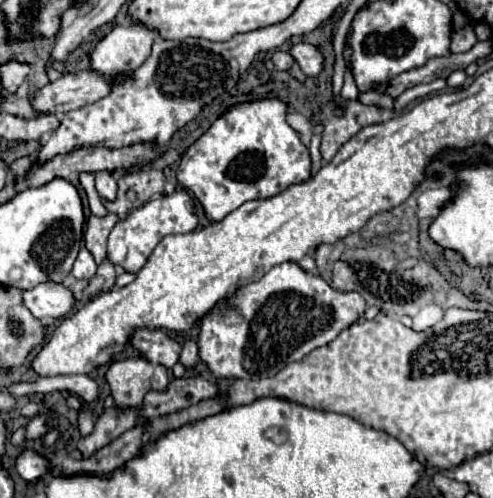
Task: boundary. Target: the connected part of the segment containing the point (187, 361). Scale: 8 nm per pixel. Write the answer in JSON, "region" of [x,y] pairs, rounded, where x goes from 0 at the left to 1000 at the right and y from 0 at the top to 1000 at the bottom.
{"region":[[[373,681],[369,685],[369,709],[365,709],[365,729],[385,745],[385,749],[398,749],[394,733],[402,725],[402,697],[389,681]]]}

